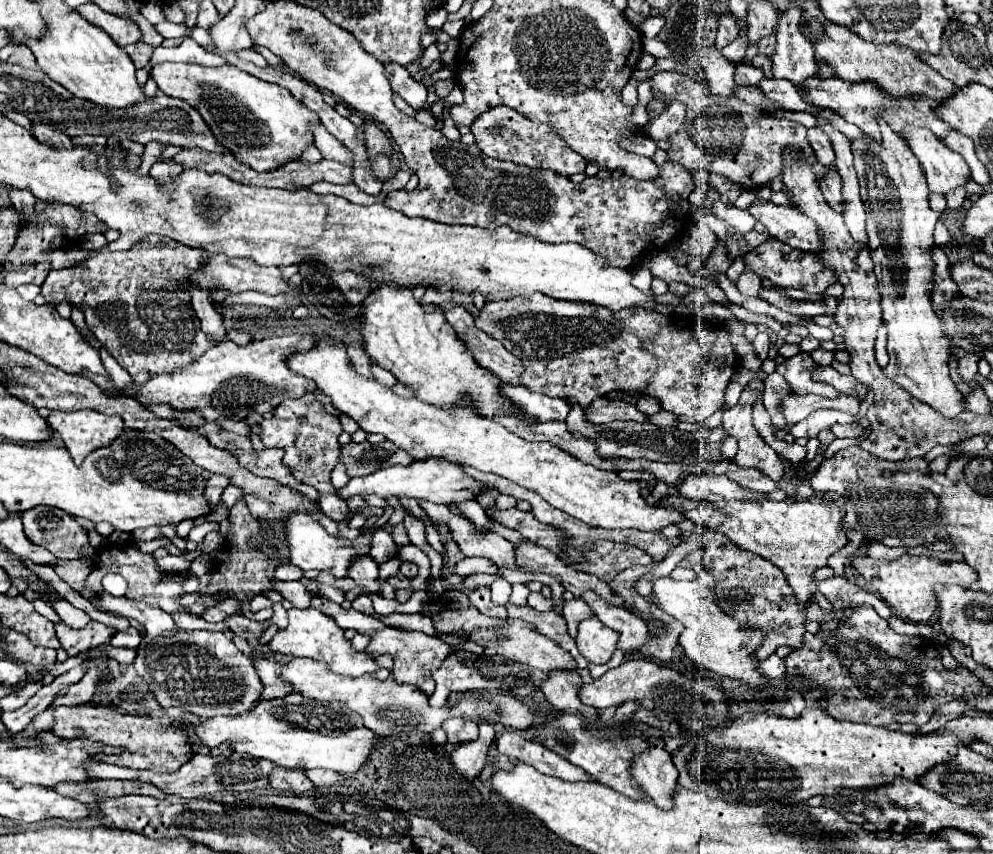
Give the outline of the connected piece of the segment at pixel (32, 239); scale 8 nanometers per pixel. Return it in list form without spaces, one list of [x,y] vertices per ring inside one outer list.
[[[37,201],[37,219],[29,223],[25,229],[21,229],[15,247],[9,251],[7,261],[13,265],[11,271],[1,271],[1,277],[5,277],[5,283],[9,287],[19,287],[23,283],[35,283],[41,285],[51,271],[49,257],[45,257],[45,251],[67,247],[77,243],[85,233],[105,233],[107,227],[101,227],[101,221],[97,217],[89,217],[87,213],[81,213],[79,209],[69,209],[67,205],[49,205],[45,201]]]

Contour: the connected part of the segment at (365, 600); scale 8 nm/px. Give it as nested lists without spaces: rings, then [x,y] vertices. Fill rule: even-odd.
[[[359,595],[359,597],[353,601],[353,609],[361,611],[361,613],[367,613],[367,615],[373,615],[373,613],[375,613],[375,611],[373,611],[373,603],[371,603],[371,599],[369,599],[367,595]]]

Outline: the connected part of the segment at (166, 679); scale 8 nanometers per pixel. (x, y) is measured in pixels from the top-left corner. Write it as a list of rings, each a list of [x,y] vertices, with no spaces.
[[[107,591],[99,593],[101,609],[133,617],[145,627],[145,637],[137,649],[135,671],[147,681],[149,691],[157,697],[163,709],[179,707],[201,717],[249,713],[259,701],[263,685],[247,655],[243,655],[229,637],[217,631],[183,631],[163,609],[141,605],[125,597],[113,597]]]

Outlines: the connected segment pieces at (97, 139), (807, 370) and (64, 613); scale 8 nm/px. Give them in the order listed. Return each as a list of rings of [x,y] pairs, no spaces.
[[[102,135],[78,136],[78,137],[74,137],[72,141],[75,145],[87,145],[87,147],[92,147],[94,145],[100,145],[105,147],[107,145],[107,137],[103,137]]]
[[[799,353],[795,357],[785,359],[783,363],[777,365],[777,371],[787,379],[787,383],[793,387],[795,393],[807,395],[807,393],[817,393],[817,395],[839,395],[839,391],[827,383],[817,383],[811,379],[811,369],[815,367],[813,359],[809,353]]]
[[[57,601],[57,603],[53,603],[51,605],[55,611],[57,611],[57,615],[69,625],[69,627],[75,627],[75,629],[81,629],[81,627],[85,627],[87,623],[89,623],[89,615],[87,613],[83,613],[81,609],[75,609],[69,601]]]

